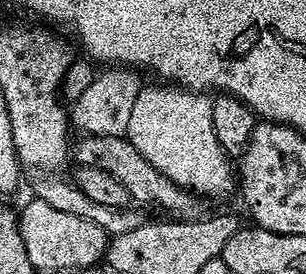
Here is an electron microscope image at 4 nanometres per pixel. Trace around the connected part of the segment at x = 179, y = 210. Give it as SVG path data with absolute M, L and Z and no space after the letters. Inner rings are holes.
M101 135L93 138L85 147L80 159L79 162L83 166L95 166L112 173L128 189L135 202L159 203L162 208L168 209L174 214L171 216L182 221L189 221L199 214L199 196L161 174L125 136L106 137Z

